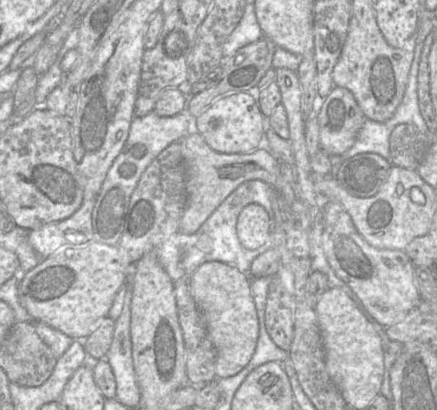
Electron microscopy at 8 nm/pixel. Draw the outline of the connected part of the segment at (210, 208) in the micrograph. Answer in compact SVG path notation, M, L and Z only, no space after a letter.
M198 132L181 139L182 156L186 165L187 204L179 222L179 232L195 233L215 209L242 183L261 180L280 193L280 161L269 149L257 148L245 154L226 154L214 151Z

